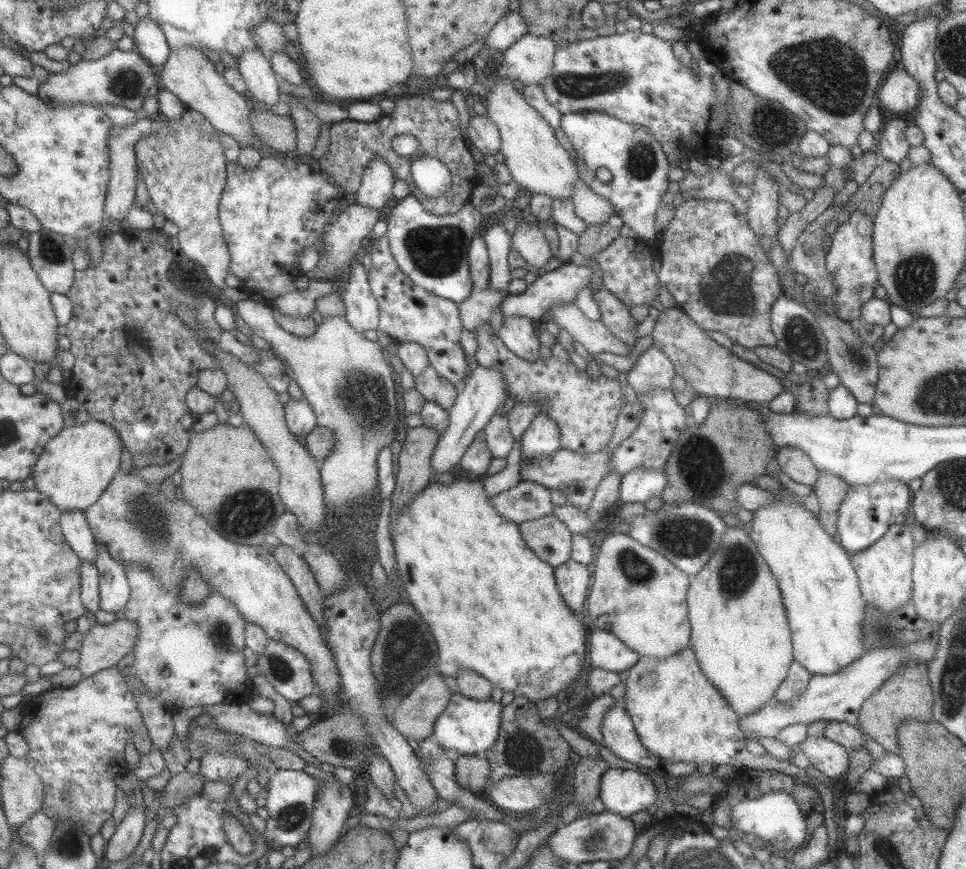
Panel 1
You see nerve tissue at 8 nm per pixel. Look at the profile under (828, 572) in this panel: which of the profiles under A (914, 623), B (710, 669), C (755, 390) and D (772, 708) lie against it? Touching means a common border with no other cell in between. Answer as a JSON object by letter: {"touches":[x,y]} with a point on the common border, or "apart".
{"A":{"touches":[861,629]},"B":{"touches":[777,588]},"C":"apart","D":{"touches":[839,669]}}

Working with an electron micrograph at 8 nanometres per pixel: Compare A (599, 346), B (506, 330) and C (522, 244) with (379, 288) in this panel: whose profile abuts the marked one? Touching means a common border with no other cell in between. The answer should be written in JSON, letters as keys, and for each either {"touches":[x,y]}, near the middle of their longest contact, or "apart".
{"A":"apart","B":"apart","C":"apart"}

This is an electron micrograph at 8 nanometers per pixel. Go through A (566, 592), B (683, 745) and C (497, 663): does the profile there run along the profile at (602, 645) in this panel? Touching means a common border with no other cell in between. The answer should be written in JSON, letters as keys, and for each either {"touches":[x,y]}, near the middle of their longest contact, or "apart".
{"A":"apart","B":{"touches":[631,666]},"C":{"touches":[587,634]}}

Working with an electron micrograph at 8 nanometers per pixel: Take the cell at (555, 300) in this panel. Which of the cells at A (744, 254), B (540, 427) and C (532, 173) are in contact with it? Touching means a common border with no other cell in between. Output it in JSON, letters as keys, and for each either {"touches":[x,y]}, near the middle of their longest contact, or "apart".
{"A":"apart","B":"apart","C":"apart"}

